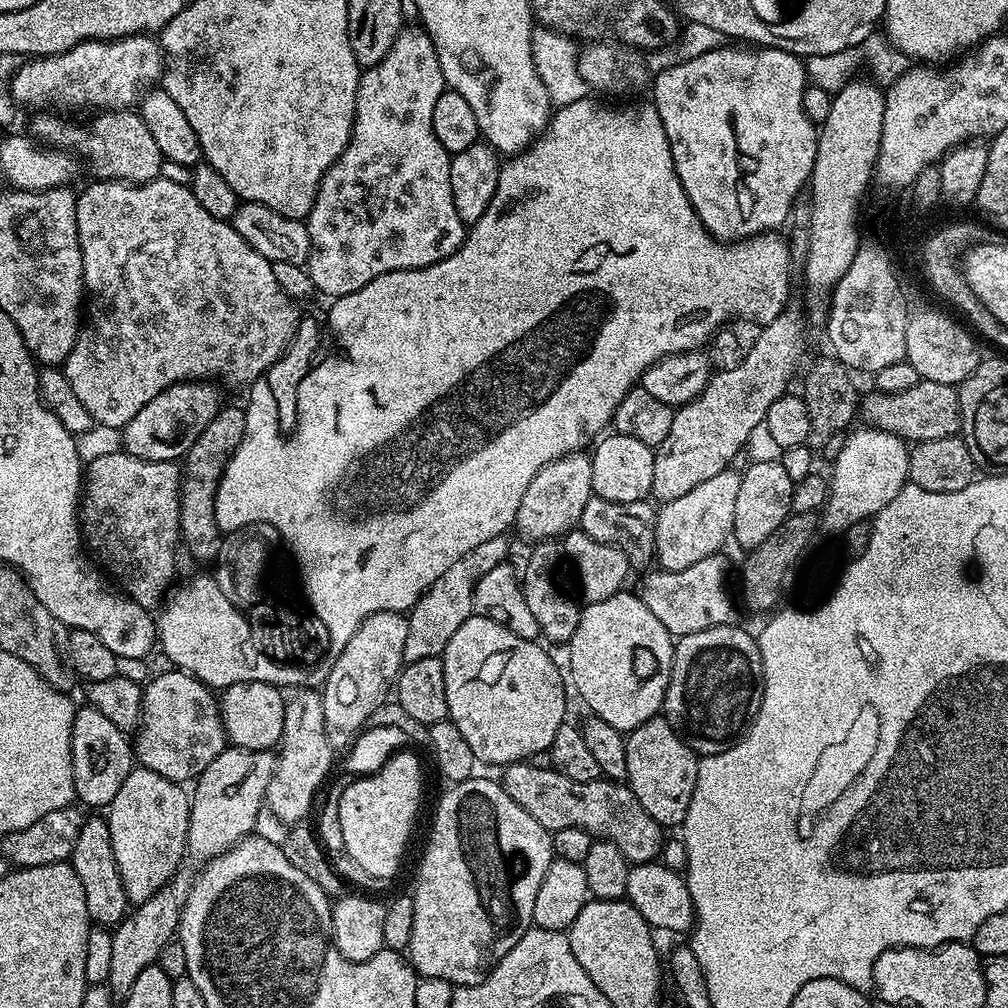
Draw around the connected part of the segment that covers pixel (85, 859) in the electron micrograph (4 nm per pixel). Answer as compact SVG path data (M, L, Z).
M92 814L92 817L89 815L85 819L84 825L78 830L78 842L74 842L70 863L74 874L78 874L78 882L82 882L89 921L96 926L119 924L129 911L130 905L122 886L122 878L118 874L114 848L110 846L108 822L103 815Z

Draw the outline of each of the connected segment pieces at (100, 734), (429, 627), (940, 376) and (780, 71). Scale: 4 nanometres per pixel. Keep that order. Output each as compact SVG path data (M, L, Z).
M80 706L76 709L70 746L76 800L81 805L89 804L92 810L107 809L108 803L114 798L114 794L118 794L122 782L126 782L134 767L134 748L129 737L121 728L114 726L110 718L98 714L98 710Z
M495 536L487 539L469 553L464 554L462 558L454 562L449 570L441 575L434 582L434 586L424 592L419 602L408 614L407 636L404 651L405 663L417 661L419 658L428 658L443 655L445 647L449 644L450 638L453 637L454 631L458 630L464 621L473 615L473 588L477 579L482 578L483 574L492 570L499 564L507 561L510 546L508 538Z
M913 311L909 315L906 326L906 359L910 366L914 366L914 370L918 370L921 380L959 386L978 367L982 353L972 341L973 333L963 323L960 324L955 324L944 312Z
M722 46L718 50L710 50L698 58L690 58L690 62L682 62L678 66L670 66L666 70L655 73L651 85L652 96L658 118L662 118L662 126L666 130L666 138L670 142L670 154L674 158L674 170L690 200L690 206L698 214L702 226L712 236L725 242L745 240L747 236L758 236L762 232L780 230L785 227L792 205L797 201L800 190L811 181L816 157L817 125L806 118L806 110L802 110L802 94L806 87L806 64L801 57L782 46Z

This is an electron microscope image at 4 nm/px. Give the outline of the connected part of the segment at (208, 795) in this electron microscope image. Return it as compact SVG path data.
M231 746L225 747L222 754L218 754L218 758L214 758L214 762L210 762L210 766L206 766L206 770L202 770L202 774L197 776L194 781L194 787L190 792L190 803L192 809L190 810L190 826L188 827L188 851L186 853L187 859L200 860L199 862L207 862L214 856L220 856L224 852L228 852L233 848L237 842L244 839L245 836L249 835L253 831L252 828L256 824L256 819L260 816L260 808L262 812L262 805L265 803L264 795L266 790L270 786L270 778L274 774L276 769L276 756L271 751L266 752L255 752L254 750L246 750L245 748L233 748Z

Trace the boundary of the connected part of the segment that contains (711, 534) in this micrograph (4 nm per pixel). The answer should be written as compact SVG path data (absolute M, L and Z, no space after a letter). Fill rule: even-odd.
M727 470L699 483L682 498L661 503L656 513L655 563L663 570L686 570L686 566L694 566L702 558L717 555L732 536L739 485L740 472Z

